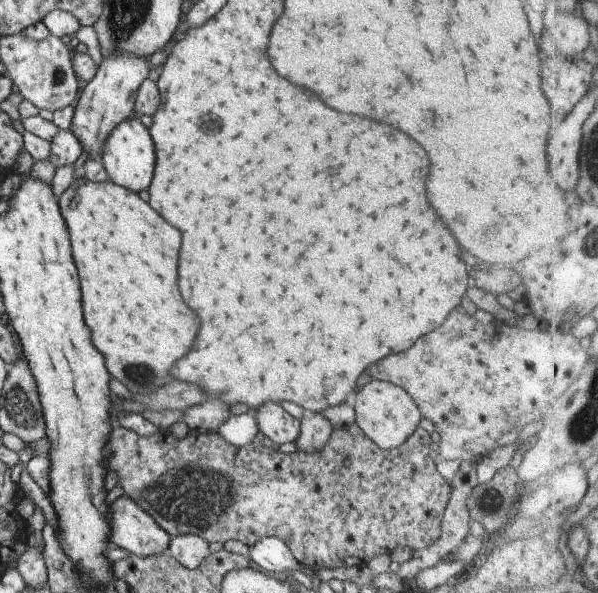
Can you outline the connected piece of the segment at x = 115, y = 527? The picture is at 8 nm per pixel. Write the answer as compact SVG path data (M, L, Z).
M125 495L117 498L109 506L110 532L108 540L111 540L115 546L125 549L127 552L146 557L158 555L161 550L168 547L170 536L147 514L134 500Z

